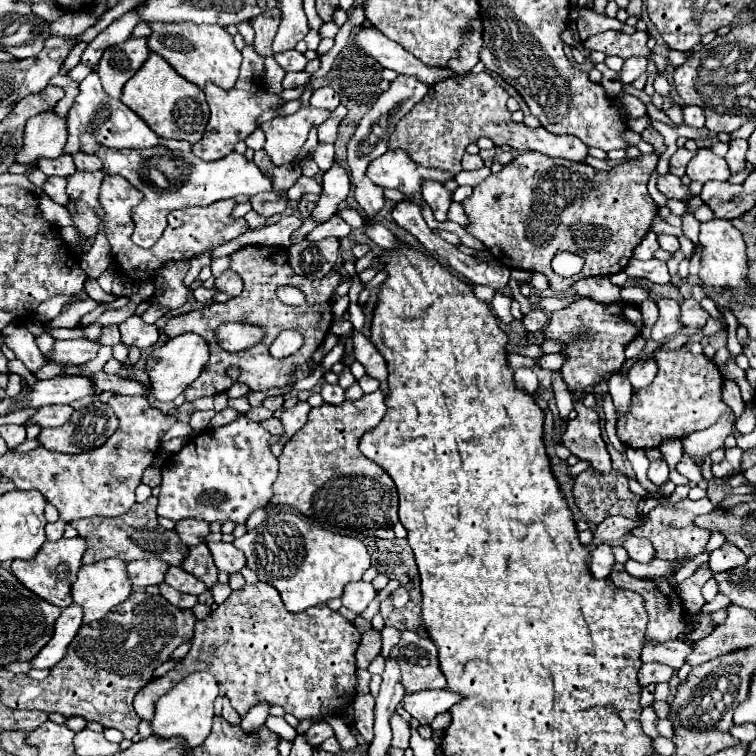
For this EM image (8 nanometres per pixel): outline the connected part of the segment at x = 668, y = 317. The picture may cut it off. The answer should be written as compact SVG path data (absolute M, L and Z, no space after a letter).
M662 299L658 301L658 309L660 309L660 317L652 329L652 339L656 343L662 343L666 339L670 339L672 335L680 333L684 327L680 327L680 303L674 299Z

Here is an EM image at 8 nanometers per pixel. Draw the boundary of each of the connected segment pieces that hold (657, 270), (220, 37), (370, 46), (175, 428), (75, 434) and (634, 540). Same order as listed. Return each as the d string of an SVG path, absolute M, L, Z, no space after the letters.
M630 259L626 265L626 275L628 277L644 277L650 279L652 283L660 283L660 285L668 285L670 283L670 273L664 261L660 259L650 259L650 261L638 261L638 259Z
M148 23L152 35L148 37L150 51L162 55L182 77L196 83L200 89L206 83L216 83L222 89L232 89L238 79L242 55L234 47L232 35L220 25L196 25L196 23Z
M360 27L354 33L354 43L360 51L364 51L368 57L372 57L382 67L394 69L396 73L404 73L404 75L414 75L428 85L454 77L450 69L438 69L438 67L428 67L420 63L414 55L404 51L404 47L388 39L376 27Z
M178 421L178 423L174 423L174 425L172 425L172 429L170 429L170 431L166 431L166 435L162 437L162 441L170 440L172 437L188 439L190 435L192 435L192 427L190 427L190 423L186 423L186 421Z
M92 403L56 429L42 429L36 437L48 451L84 453L100 447L116 431L118 419L106 403Z
M630 535L630 537L626 537L622 547L628 551L630 559L634 559L634 561L648 563L648 561L656 559L656 551L652 551L652 543L648 543L648 539L638 539L638 537Z

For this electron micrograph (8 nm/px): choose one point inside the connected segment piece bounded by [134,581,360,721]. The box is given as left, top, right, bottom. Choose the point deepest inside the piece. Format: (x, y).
(252, 644)

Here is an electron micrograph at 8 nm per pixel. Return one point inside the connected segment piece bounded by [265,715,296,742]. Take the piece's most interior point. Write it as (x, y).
(277, 724)

